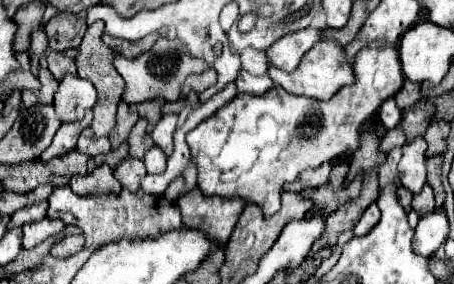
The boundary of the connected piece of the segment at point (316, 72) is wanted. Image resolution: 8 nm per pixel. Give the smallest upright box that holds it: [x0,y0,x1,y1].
[267,39,355,99]

